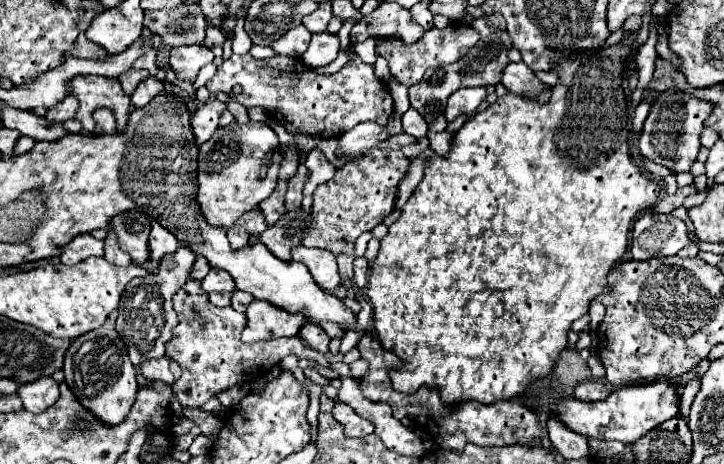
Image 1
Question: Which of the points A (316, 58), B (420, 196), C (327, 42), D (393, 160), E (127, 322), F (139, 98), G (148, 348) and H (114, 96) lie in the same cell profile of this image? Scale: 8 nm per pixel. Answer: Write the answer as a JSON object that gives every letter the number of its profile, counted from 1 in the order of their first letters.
{"A":1,"B":2,"C":1,"D":3,"E":4,"F":5,"G":4,"H":6}

